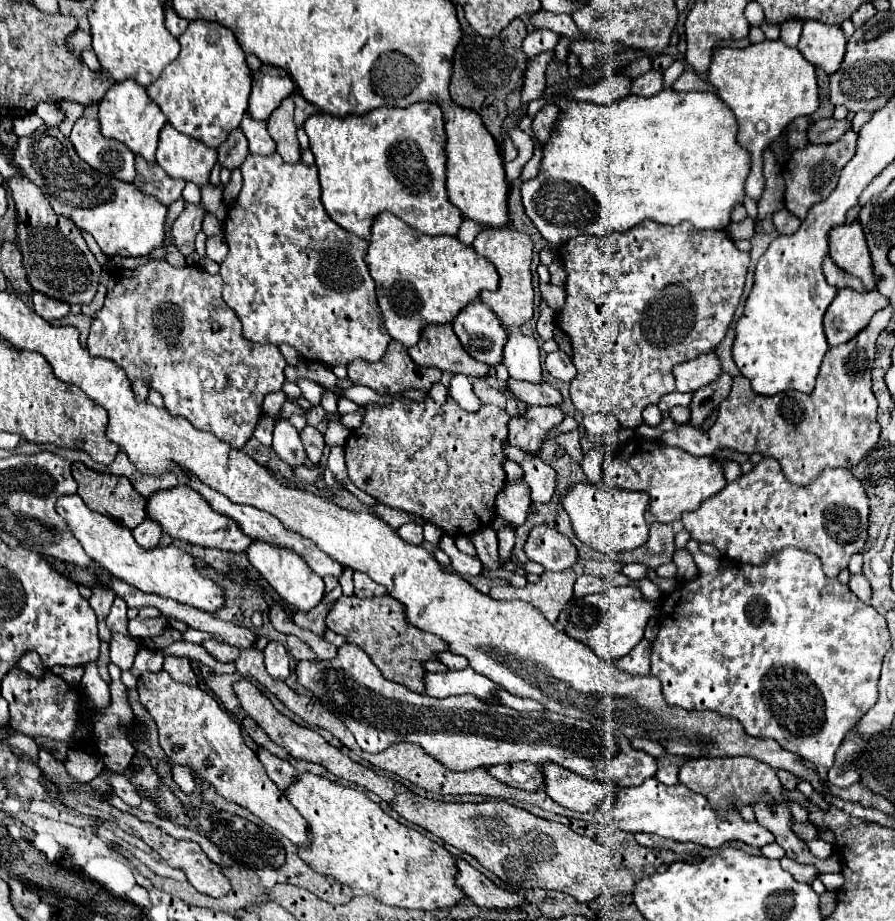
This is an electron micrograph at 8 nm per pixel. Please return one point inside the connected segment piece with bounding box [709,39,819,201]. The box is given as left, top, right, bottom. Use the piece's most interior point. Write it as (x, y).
(766, 85)

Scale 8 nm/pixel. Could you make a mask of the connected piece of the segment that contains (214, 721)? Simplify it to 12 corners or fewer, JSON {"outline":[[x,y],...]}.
{"outline":[[163,669],[139,701],[175,765],[295,845],[307,823],[219,701]]}

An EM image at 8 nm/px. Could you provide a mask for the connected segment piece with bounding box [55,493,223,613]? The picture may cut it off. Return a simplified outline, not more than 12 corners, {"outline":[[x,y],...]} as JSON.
{"outline":[[77,493],[55,509],[97,565],[209,613],[223,589],[175,545],[141,549]]}

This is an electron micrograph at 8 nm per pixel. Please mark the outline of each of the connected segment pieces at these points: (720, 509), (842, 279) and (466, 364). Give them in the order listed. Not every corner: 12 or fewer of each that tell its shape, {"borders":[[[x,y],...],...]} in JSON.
{"borders":[[[763,457],[685,531],[763,565],[783,547],[835,579],[861,553],[869,495],[847,469],[811,485]],[[829,255],[823,261],[827,283],[843,289],[863,291],[857,277],[837,267]],[[429,325],[407,349],[421,367],[487,377],[451,325]]]}

